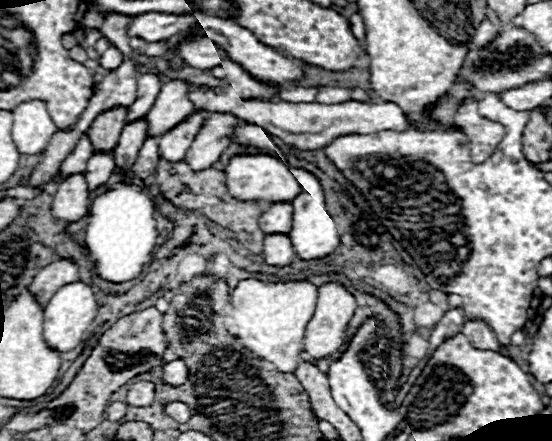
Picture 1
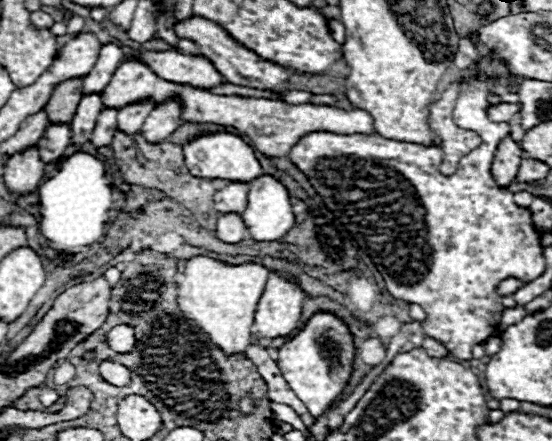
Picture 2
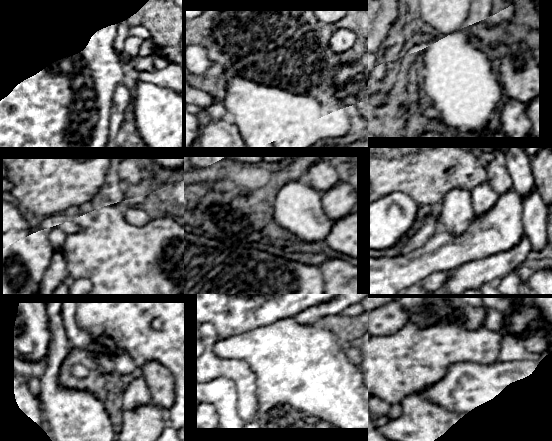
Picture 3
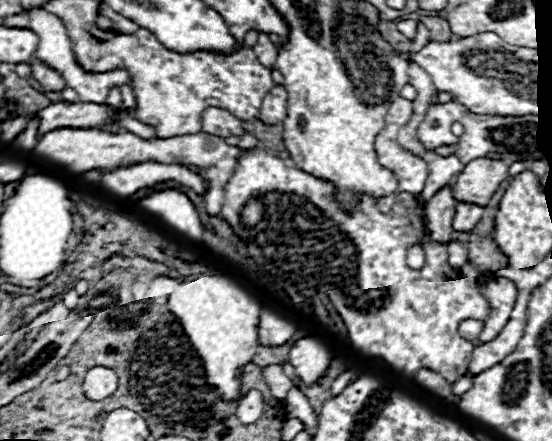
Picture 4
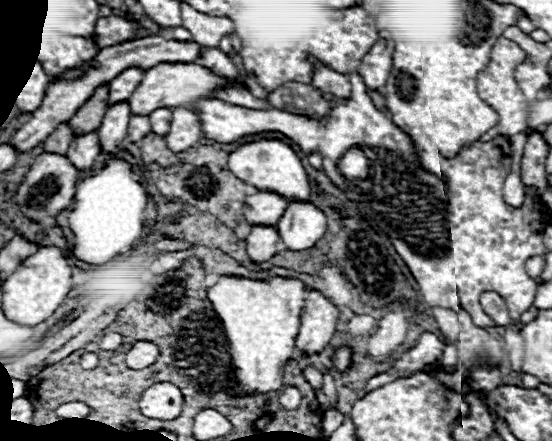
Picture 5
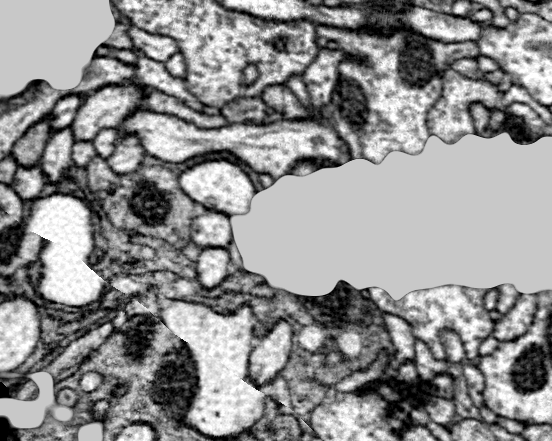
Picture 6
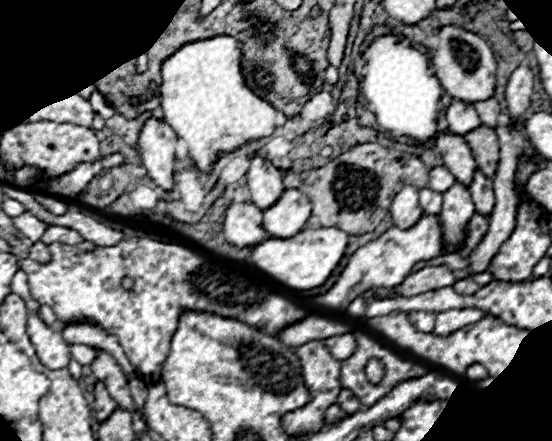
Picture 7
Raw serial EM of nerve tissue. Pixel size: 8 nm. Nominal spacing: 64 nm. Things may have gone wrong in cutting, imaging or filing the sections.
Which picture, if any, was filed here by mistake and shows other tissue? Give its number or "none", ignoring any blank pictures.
none

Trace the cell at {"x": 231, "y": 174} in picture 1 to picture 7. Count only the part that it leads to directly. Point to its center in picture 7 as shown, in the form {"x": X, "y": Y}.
{"x": 306, "y": 261}

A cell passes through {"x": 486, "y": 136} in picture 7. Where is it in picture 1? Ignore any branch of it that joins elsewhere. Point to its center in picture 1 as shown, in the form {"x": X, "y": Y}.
{"x": 105, "y": 133}

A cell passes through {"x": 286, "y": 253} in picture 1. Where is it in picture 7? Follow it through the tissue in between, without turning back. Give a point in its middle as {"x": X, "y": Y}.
{"x": 264, "y": 185}

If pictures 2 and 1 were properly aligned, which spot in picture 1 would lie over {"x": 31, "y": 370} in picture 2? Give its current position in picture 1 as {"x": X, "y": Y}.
{"x": 87, "y": 409}

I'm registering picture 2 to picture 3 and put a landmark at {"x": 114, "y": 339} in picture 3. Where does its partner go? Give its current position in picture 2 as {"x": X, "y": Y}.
{"x": 515, "y": 233}

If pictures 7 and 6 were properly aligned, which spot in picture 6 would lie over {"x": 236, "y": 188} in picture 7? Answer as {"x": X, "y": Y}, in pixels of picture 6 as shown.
{"x": 234, "y": 289}

